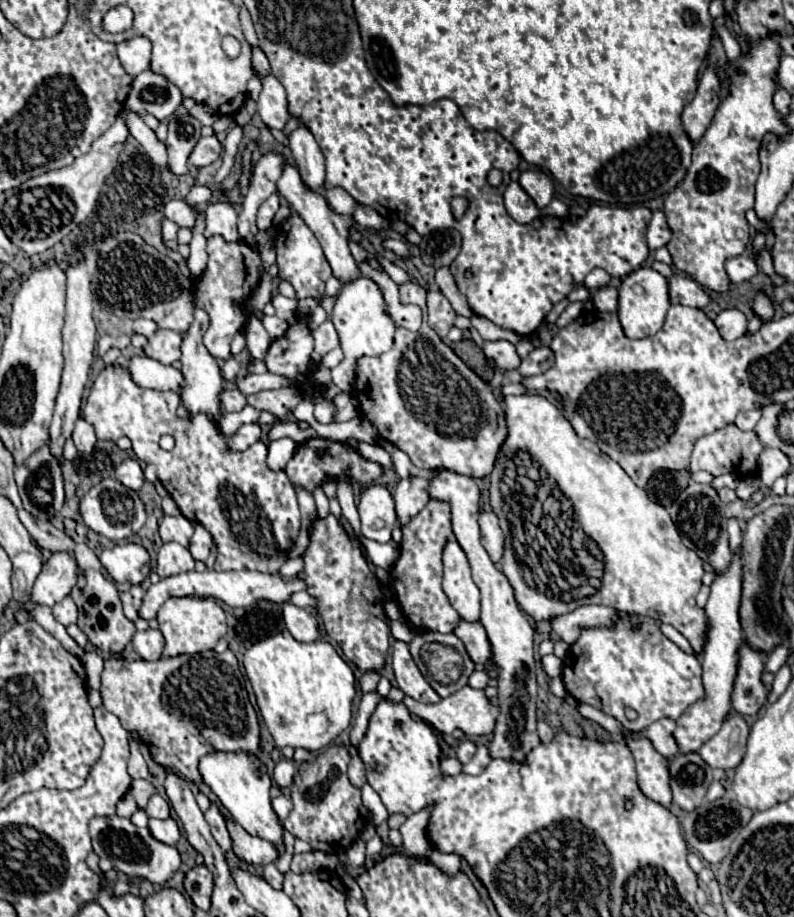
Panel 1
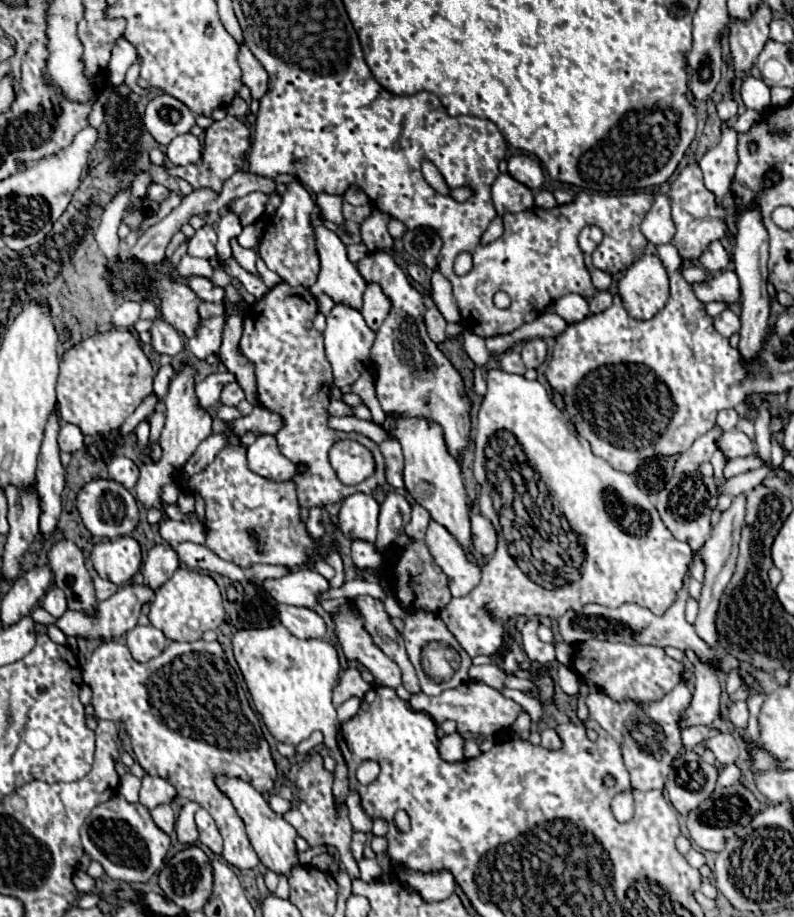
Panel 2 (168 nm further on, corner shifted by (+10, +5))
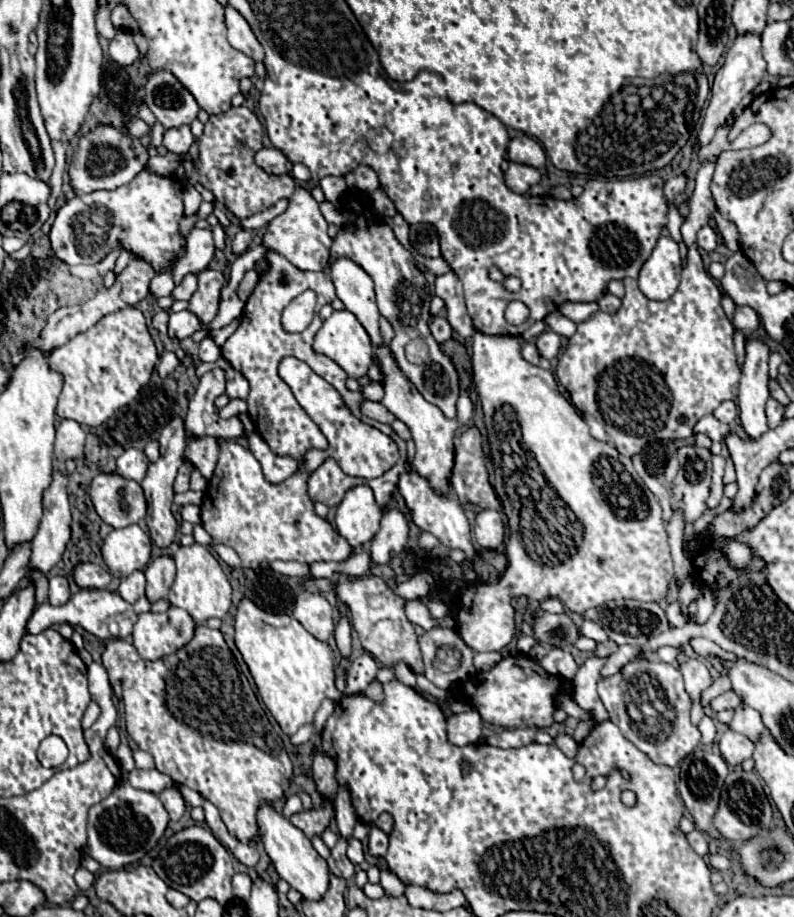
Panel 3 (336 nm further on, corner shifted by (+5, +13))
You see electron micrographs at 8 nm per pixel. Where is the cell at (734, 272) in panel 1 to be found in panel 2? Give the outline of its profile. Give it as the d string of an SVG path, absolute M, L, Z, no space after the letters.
M714 241L712 245L708 245L708 249L700 255L700 265L704 265L708 271L722 271L726 269L726 265L730 263L724 247L720 245L720 241Z

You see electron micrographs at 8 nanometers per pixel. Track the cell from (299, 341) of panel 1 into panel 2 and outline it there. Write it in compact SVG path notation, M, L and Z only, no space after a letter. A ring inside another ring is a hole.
M286 281L278 283L276 287L272 287L262 299L258 299L254 305L248 307L248 311L244 313L244 331L242 331L242 339L238 345L240 355L244 355L252 365L254 365L254 373L256 373L256 391L258 391L258 401L262 407L278 413L284 421L282 429L274 435L278 441L278 449L280 453L290 459L292 463L306 463L308 471L300 473L294 477L294 483L298 487L298 501L304 509L310 507L324 507L324 505L332 505L338 503L342 499L346 499L348 495L362 491L372 495L372 491L380 485L386 483L386 475L384 475L384 457L378 449L378 443L374 443L372 439L360 435L360 433L342 433L342 431L334 431L328 427L328 401L330 401L330 387L332 387L332 367L328 365L326 357L324 357L324 343L322 343L322 335L314 329L312 321L318 313L318 299L310 293L310 289L306 287L292 287ZM342 437L356 437L362 445L366 445L368 449L374 451L376 457L376 473L366 479L364 483L358 485L342 485L340 479L336 477L330 461L328 461L328 451L330 447L342 439Z

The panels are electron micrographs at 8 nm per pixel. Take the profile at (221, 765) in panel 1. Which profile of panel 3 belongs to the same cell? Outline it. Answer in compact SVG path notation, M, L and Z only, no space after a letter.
M261 803L257 807L257 829L259 841L273 861L279 877L285 879L293 889L297 889L305 899L321 899L325 889L329 887L329 867L325 859L311 847L309 837L301 829L297 829L287 817L277 813L271 803Z

